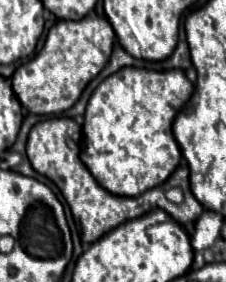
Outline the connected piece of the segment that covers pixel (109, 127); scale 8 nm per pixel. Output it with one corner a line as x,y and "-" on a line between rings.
122,68
100,82
90,96
84,114
84,146
80,158
102,188
116,196
138,196
148,188
162,186
168,176
180,166
182,152
172,134
172,120
184,102
190,98
194,84
186,78
184,70
148,70
148,68

